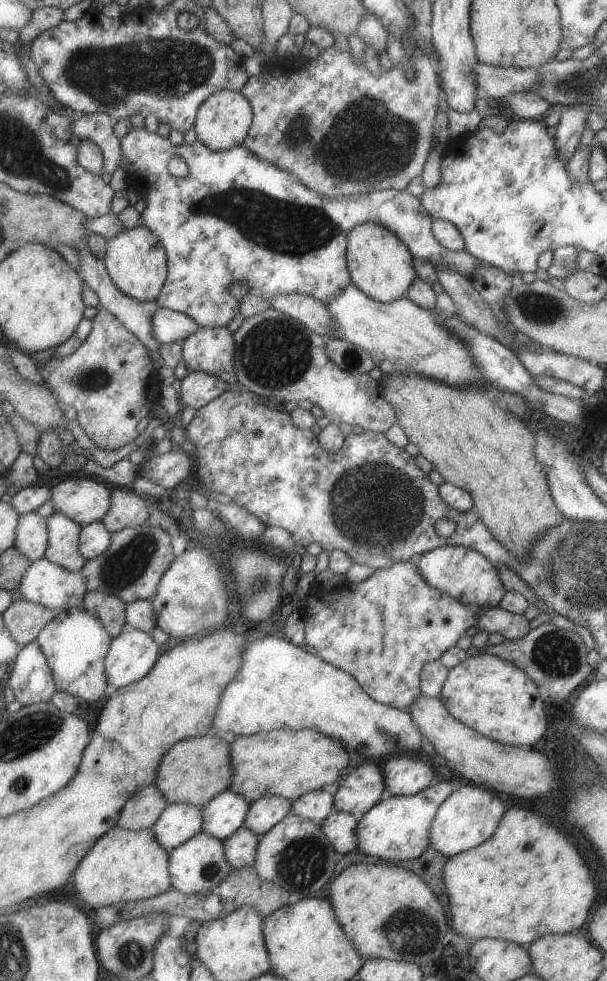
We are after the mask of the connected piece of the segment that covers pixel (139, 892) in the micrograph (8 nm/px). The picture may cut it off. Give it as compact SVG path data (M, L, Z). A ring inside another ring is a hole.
M113 826L83 856L83 860L77 864L77 868L73 872L71 882L73 882L73 888L75 888L77 896L79 896L79 900L83 900L85 906L91 908L93 912L99 910L99 908L115 906L119 902L149 900L149 898L155 898L155 896L171 890L171 882L169 882L169 852L165 852L165 848L159 846L159 842L157 842L157 838L155 838L151 828L143 828L143 830L131 832L131 830Z

